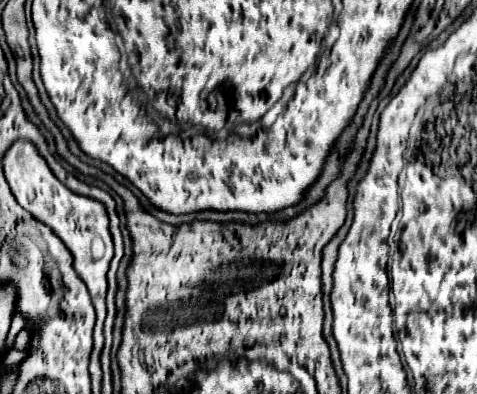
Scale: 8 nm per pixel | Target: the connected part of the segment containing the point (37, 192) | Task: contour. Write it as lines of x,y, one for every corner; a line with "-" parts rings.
18,139
14,145
4,153
4,177
10,185
12,195
16,195
16,201
38,221
46,223
68,247
68,251
74,257
74,271
78,277
86,283
94,311
96,311
96,325
98,327
98,347
102,347
102,325
106,319
106,271
108,271
108,259
112,259
112,237
108,231
108,213
104,205
96,199
82,197
72,193
66,185
62,185
52,171
48,169
46,161
38,155
36,147
28,139

